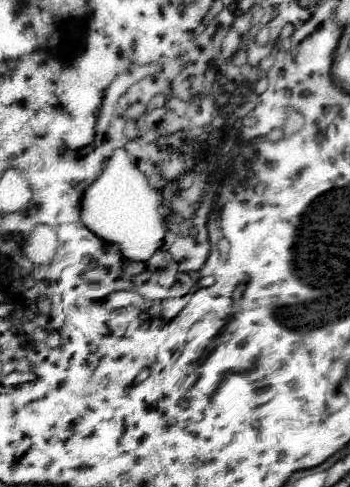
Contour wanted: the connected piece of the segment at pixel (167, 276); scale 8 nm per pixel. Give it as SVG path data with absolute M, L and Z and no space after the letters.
M171 262L162 272L162 277L158 278L158 284L163 287L169 288L176 281L176 275L178 273L178 264Z

